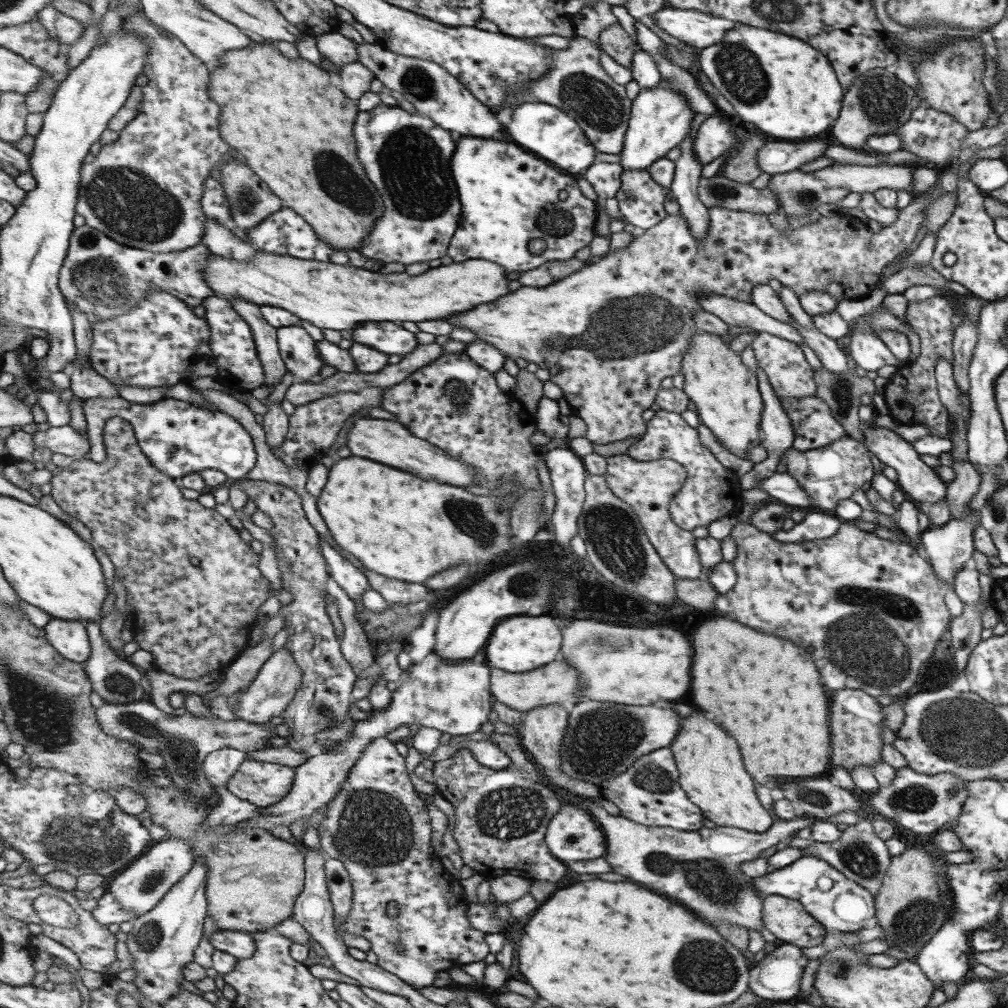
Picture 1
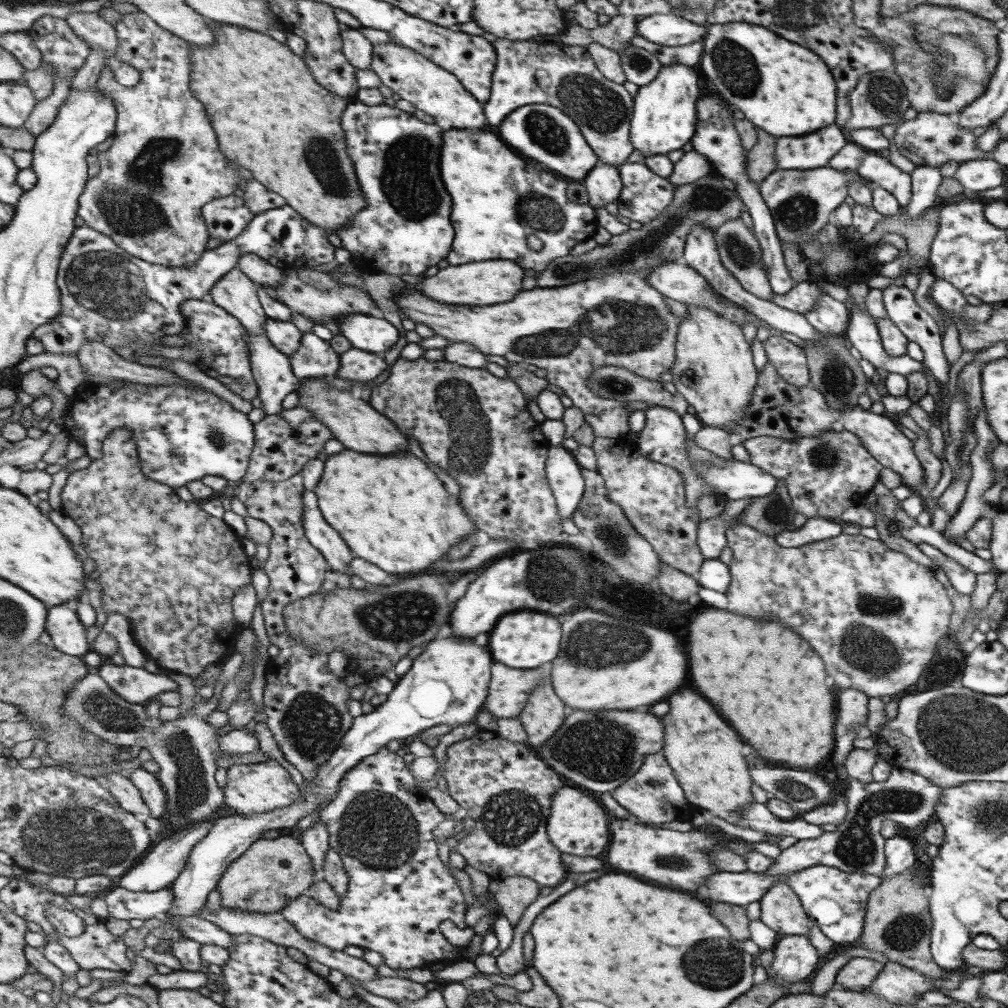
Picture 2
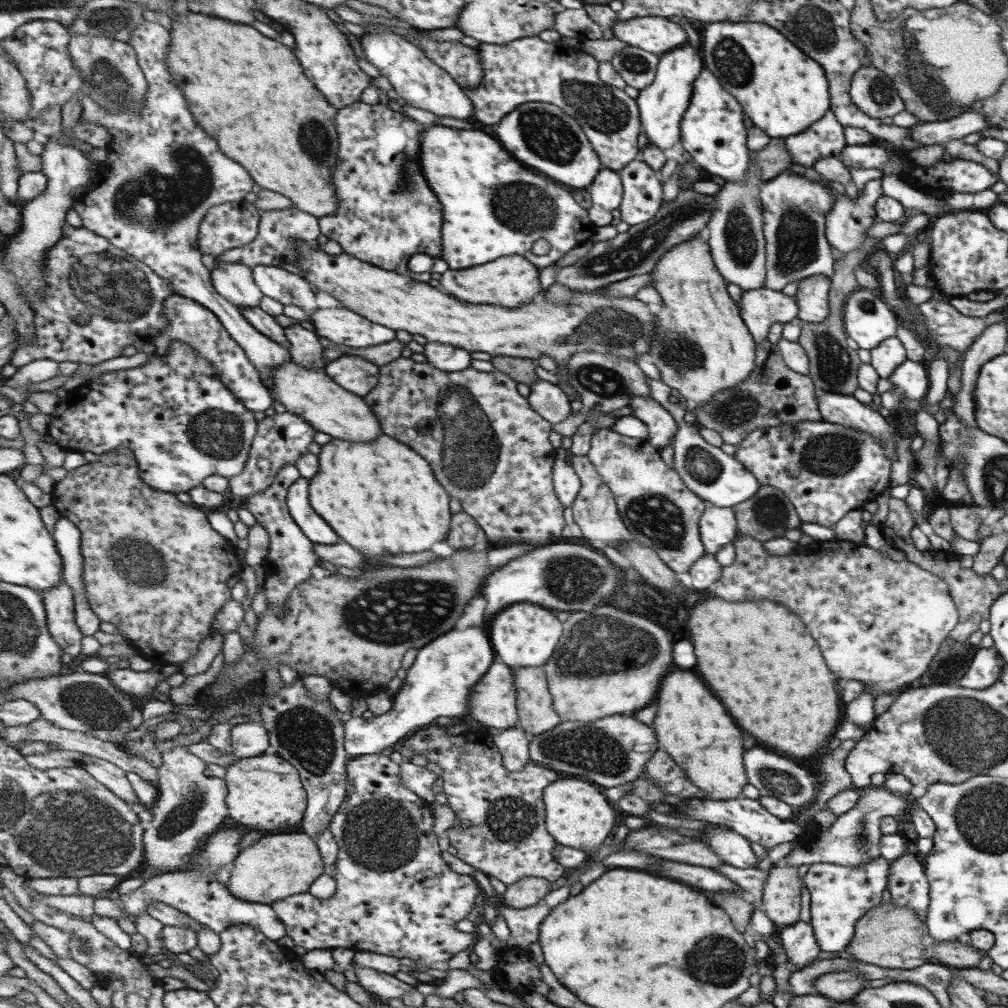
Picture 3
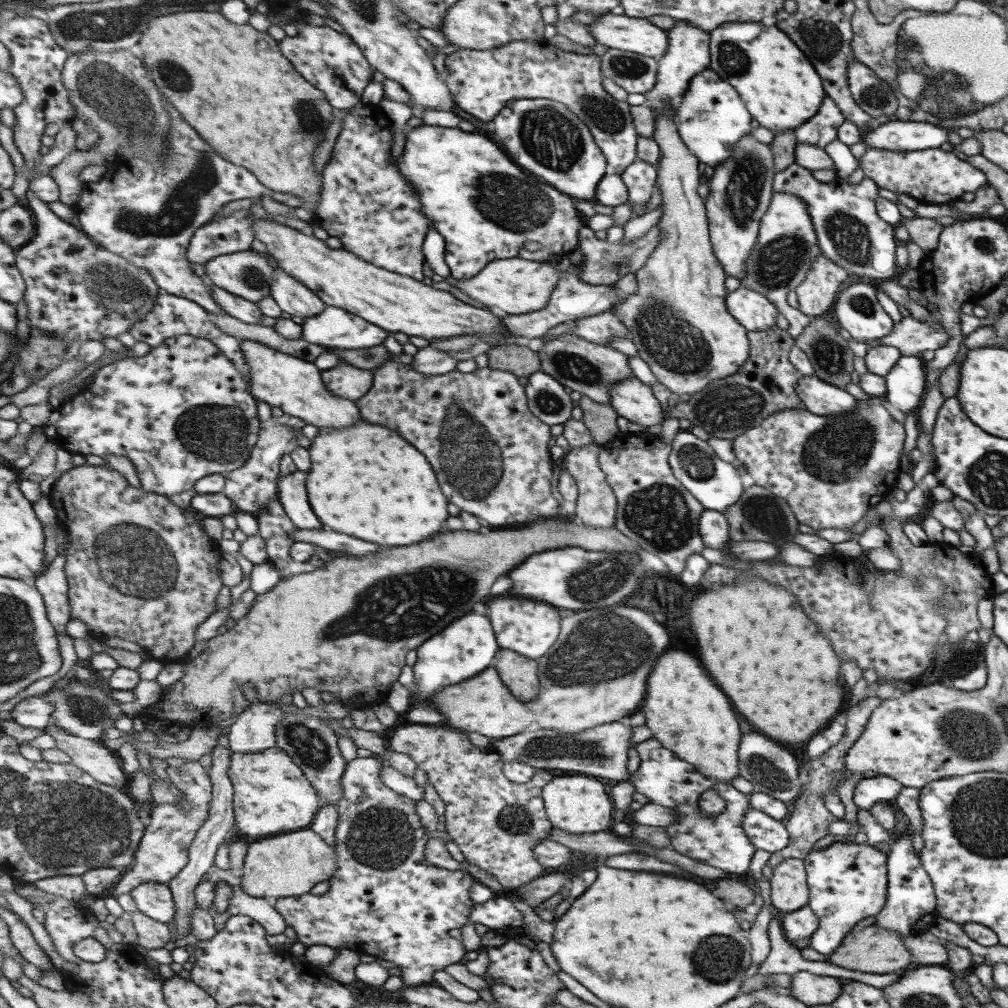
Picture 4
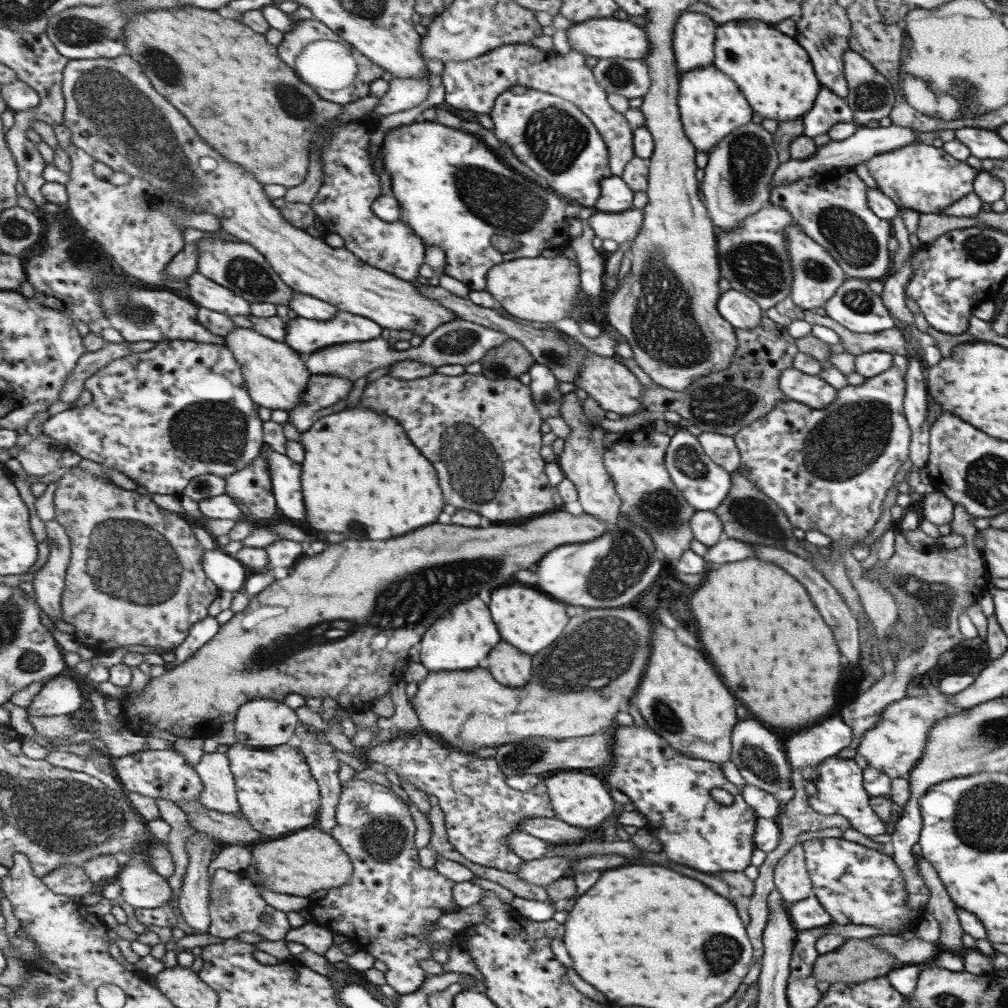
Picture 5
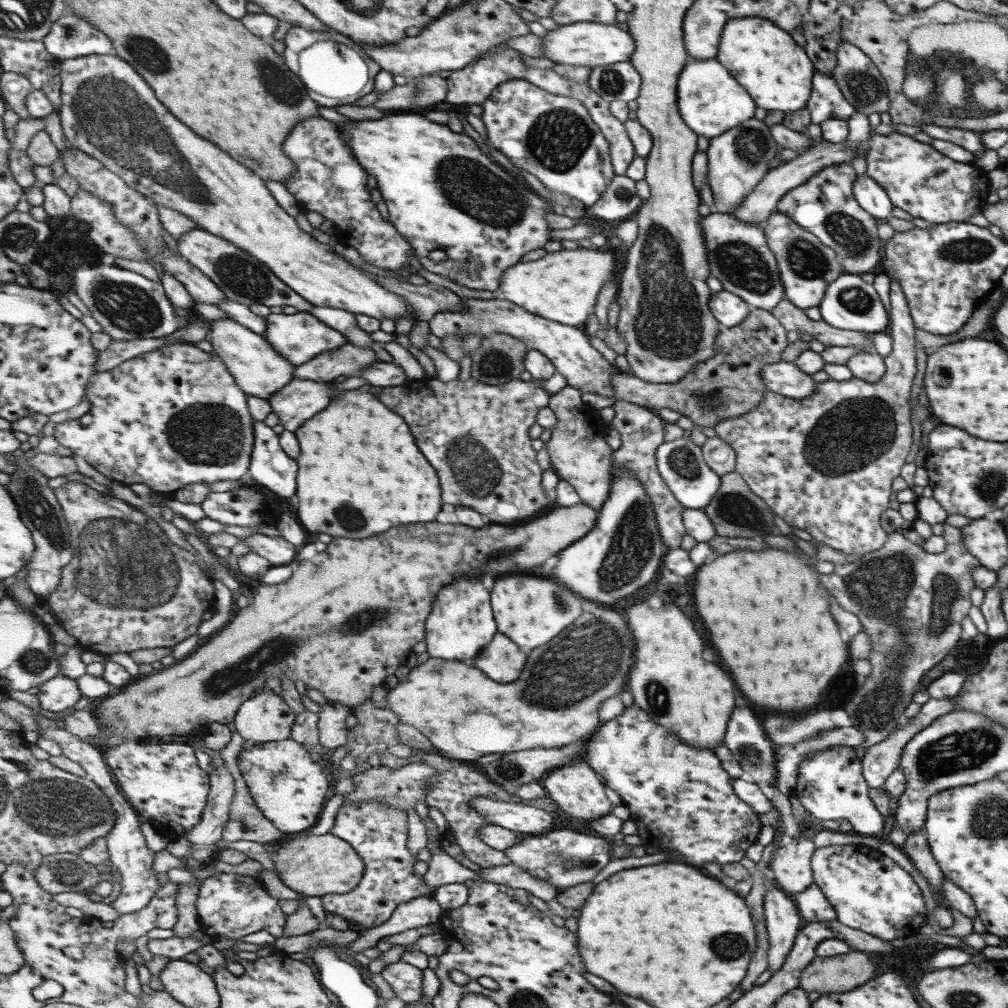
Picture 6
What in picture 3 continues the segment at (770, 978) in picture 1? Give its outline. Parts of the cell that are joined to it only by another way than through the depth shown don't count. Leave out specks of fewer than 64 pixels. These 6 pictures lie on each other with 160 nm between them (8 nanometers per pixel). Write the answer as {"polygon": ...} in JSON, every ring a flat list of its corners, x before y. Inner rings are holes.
{"polygon":[[800,920,792,925,783,925,779,930,777,942,785,951,791,970,805,967,805,964,811,962,821,951,812,935,811,925]]}

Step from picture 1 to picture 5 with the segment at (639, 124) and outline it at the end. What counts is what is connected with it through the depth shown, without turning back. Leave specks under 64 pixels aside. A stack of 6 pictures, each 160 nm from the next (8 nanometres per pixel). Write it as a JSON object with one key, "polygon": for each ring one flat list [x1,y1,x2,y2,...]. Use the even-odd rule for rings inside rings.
{"polygon":[[689,10,677,17,677,34,672,34,673,54,682,73,712,64,714,32,715,22,701,12]]}

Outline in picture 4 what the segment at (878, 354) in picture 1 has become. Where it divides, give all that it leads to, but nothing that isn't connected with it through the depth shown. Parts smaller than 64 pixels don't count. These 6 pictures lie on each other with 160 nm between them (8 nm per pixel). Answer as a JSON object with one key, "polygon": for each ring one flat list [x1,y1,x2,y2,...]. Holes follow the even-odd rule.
{"polygon":[[862,281,847,285,836,293,834,303,832,304,833,319,837,326,843,327,850,334,850,338,863,342,867,345,871,342,884,337,891,332,894,325,891,318,881,309,877,299,875,299,876,289,871,282]]}

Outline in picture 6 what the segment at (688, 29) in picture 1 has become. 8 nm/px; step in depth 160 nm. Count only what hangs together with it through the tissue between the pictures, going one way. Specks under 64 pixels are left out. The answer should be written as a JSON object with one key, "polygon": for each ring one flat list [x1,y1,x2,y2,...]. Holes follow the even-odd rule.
{"polygon":[[578,22,547,31,542,37,543,55,554,63,573,66,607,66,618,62,627,62,636,52,636,39,631,31,621,30,614,24,601,22]]}

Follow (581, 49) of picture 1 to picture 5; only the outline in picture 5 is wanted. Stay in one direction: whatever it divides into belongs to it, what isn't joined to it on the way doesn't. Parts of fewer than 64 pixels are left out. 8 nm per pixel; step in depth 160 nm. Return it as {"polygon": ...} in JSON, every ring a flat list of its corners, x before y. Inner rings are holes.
{"polygon":[[529,43,500,46,472,61,445,63,440,78,444,88,444,102,450,107,475,114,490,115,500,94,507,93,517,85,557,95,580,107,600,131,601,137,608,144,613,175,623,177,625,168,636,156,634,131,627,118,609,104,608,91,597,82,594,69,585,64,585,54,574,48,568,55,560,56,554,50,540,51]]}

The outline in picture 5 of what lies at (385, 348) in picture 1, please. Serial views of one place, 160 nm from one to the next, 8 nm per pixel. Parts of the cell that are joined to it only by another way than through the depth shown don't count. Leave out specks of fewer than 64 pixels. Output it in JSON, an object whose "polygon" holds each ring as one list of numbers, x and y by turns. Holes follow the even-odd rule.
{"polygon":[[341,312,333,322,319,322,296,316,286,319,286,337,284,342,292,346,298,353,317,352,327,346,343,344,343,342,367,342,379,338,383,328,371,318,363,318,357,314]]}

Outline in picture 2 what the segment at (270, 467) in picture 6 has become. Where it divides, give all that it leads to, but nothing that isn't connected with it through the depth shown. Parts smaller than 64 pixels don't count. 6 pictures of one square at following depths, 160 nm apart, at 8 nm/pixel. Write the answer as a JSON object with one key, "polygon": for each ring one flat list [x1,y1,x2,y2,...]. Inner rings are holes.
{"polygon":[[304,490,304,527,307,538,325,555,335,572,346,573,353,578,350,562,355,554,343,542,339,532,325,520,318,505,316,491]]}

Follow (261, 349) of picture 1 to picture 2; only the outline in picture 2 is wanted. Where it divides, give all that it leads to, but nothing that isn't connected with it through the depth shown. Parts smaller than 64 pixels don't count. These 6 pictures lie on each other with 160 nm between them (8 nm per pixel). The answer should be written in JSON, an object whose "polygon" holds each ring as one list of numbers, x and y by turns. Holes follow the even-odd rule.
{"polygon":[[238,266,212,288,210,300,236,315,249,333,265,333,268,314,260,301,260,287]]}

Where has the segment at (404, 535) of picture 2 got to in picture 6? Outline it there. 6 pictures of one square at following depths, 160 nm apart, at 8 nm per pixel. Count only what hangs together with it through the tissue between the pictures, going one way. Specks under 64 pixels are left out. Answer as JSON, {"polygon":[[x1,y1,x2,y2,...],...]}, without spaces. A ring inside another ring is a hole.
{"polygon":[[349,390,295,434,301,442,297,513,309,531,369,538,393,526,431,522,441,512,440,474,421,454,407,422,375,394]]}

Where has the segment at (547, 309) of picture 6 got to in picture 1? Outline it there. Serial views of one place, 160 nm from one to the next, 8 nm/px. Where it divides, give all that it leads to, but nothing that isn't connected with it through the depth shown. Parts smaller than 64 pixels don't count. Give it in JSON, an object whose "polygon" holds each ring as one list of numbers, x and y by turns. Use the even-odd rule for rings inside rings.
{"polygon":[[257,250,254,260,243,262,237,258,225,258,221,255,212,256,206,264,206,279,213,287,216,296,226,299,245,299,258,305,276,306,296,314,300,319,323,328,333,330,351,330,363,322,397,322,397,320,411,320,411,322,425,322,425,320,439,320,449,318,459,312,472,311,473,308,487,302,495,302,501,296,509,294,509,276,505,288,505,270,497,262,487,260,469,260,469,262,452,262,449,266,433,268,421,276,409,274,379,274,377,271,357,268,357,266,343,266,333,262,321,262,307,258,295,258,290,254,273,254]]}

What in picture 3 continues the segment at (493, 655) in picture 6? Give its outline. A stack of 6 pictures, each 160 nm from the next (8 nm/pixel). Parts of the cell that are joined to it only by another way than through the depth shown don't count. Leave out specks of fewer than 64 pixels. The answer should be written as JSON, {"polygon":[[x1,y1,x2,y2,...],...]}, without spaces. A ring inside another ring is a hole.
{"polygon":[[517,666,513,672,519,696,519,727,529,736,537,736,560,726,563,717,555,709,546,671]]}

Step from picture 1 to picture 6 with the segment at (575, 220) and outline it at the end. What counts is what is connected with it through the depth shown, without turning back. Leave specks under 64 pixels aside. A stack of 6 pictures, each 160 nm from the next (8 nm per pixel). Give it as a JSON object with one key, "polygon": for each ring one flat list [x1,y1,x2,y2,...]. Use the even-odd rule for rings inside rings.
{"polygon":[[386,113,381,120,363,120,355,124,341,123,349,147,369,175,377,181,384,202,389,210,390,222,413,244,417,258,423,268,457,284,473,290,495,292,501,286,505,273,531,250,543,249,552,240,551,228,545,214,552,212,548,202,529,190,529,182,521,177,507,174,501,166,493,164,486,154,479,150,473,138,464,133,453,132,449,126,431,122,424,114],[433,250,445,250,449,260,435,264,429,254]]}

